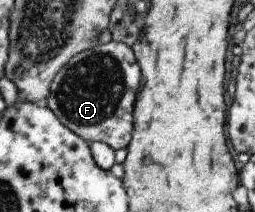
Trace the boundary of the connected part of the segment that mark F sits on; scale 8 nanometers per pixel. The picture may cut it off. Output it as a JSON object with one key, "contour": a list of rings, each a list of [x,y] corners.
{"contour":[[[111,40],[107,43],[98,43],[93,49],[88,49],[76,54],[57,77],[46,104],[58,115],[70,130],[78,133],[83,139],[90,142],[102,141],[112,148],[128,148],[134,132],[134,102],[140,90],[140,64],[134,56],[135,52],[129,44]]]}

